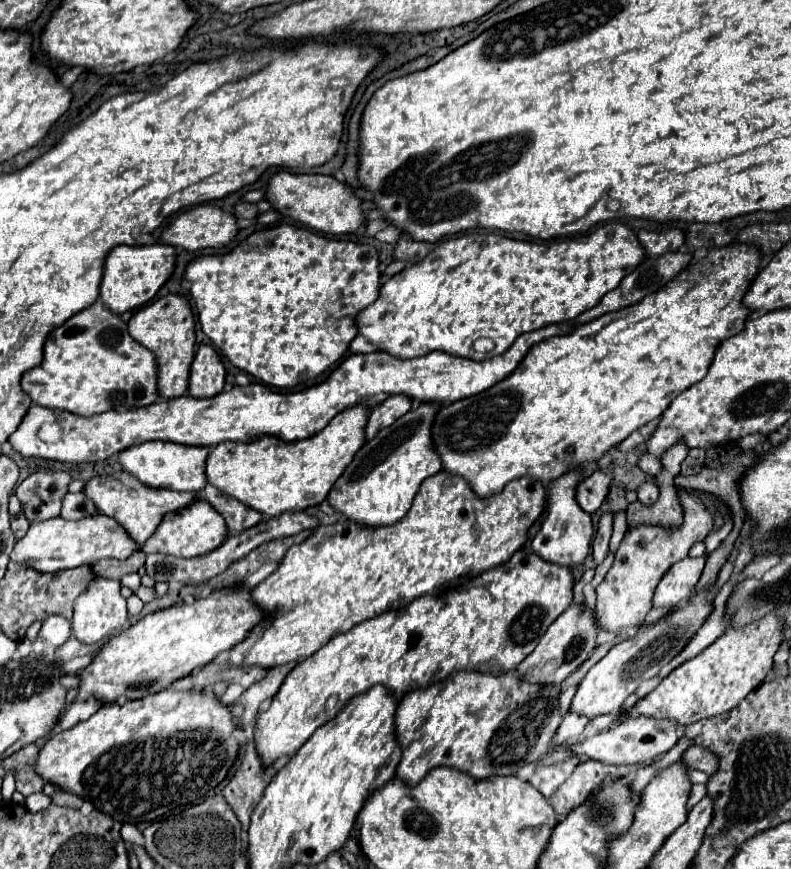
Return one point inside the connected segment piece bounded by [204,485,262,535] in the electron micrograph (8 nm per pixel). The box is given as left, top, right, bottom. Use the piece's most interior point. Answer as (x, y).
(238, 517)

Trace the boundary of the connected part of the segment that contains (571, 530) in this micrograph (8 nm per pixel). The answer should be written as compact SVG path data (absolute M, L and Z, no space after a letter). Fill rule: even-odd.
M572 467L572 471L566 471L564 475L560 475L560 479L554 479L550 483L546 515L542 519L540 531L530 541L530 547L536 555L540 555L546 561L568 565L568 567L576 567L586 559L590 551L590 541L594 535L594 525L590 515L582 511L580 505L576 503L578 479L580 479L580 467Z

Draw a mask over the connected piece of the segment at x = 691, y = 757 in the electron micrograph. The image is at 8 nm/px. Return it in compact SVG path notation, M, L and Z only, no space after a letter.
M692 745L692 747L684 753L682 761L684 761L690 769L698 769L698 771L704 771L704 773L708 773L708 775L714 775L714 773L718 771L718 757L716 757L712 751L700 747L700 745Z

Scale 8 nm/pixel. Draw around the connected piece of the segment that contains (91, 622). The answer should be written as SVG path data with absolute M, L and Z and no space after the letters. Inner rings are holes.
M96 577L88 585L88 591L80 595L74 603L74 617L72 617L72 633L82 643L98 643L112 635L114 629L122 627L128 619L126 599L120 595L120 581Z

